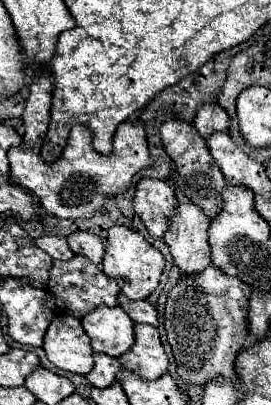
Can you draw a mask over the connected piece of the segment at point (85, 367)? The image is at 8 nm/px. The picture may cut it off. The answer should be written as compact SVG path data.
M61 314L47 328L43 350L47 358L61 370L73 374L89 374L93 370L93 350L81 320Z

